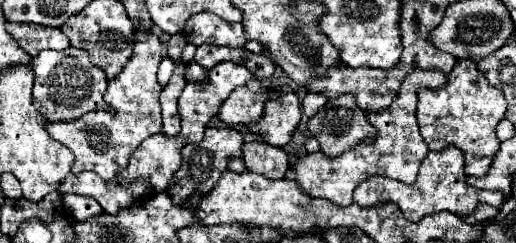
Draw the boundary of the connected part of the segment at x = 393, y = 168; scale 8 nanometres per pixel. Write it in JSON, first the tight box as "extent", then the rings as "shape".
{"extent":[294,69,448,205],"shape":[[[420,69],[412,71],[400,85],[394,103],[388,109],[382,109],[380,113],[368,113],[370,124],[378,130],[378,137],[374,143],[364,143],[356,149],[348,149],[348,153],[342,153],[340,157],[324,157],[324,153],[308,153],[304,155],[294,167],[294,179],[300,185],[302,193],[308,193],[308,197],[322,197],[328,201],[334,201],[336,205],[350,205],[352,193],[360,181],[366,181],[374,173],[398,179],[406,185],[412,185],[416,181],[416,173],[420,163],[424,161],[428,153],[428,145],[422,139],[416,123],[416,95],[418,89],[428,87],[432,91],[444,87],[448,83],[448,75],[440,73],[438,69]]]}

